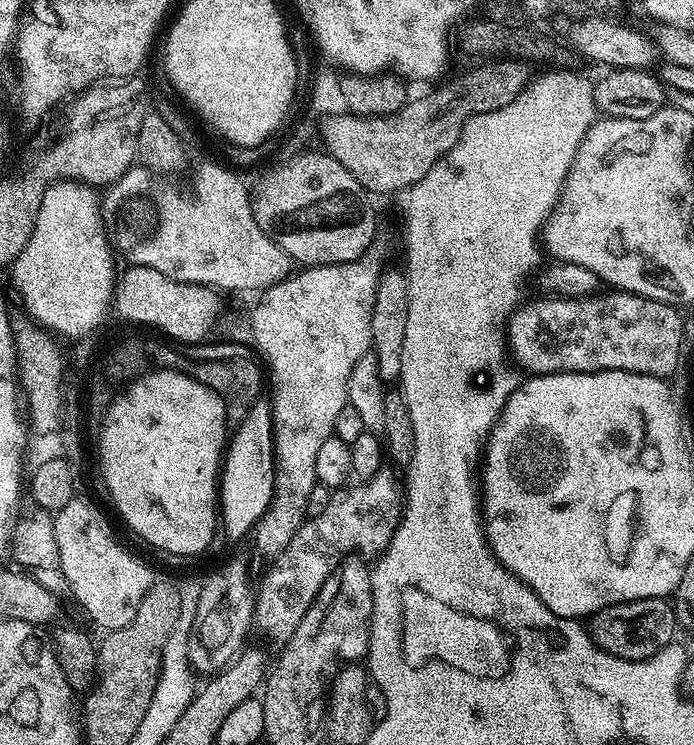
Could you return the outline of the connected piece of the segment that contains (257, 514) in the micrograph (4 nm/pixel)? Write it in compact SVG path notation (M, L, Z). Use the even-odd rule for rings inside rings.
M261 398L252 404L246 418L235 427L222 461L221 479L218 484L218 502L222 530L234 542L253 531L255 524L267 510L273 497L275 448L271 401Z

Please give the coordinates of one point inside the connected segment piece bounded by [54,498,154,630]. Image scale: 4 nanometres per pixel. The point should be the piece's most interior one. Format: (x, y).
(109, 582)

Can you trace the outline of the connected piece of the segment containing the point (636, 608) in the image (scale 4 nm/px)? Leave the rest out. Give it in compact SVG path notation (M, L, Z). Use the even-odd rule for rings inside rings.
M659 596L611 604L592 613L590 631L596 645L612 656L623 660L649 660L677 639L676 611L667 599Z

